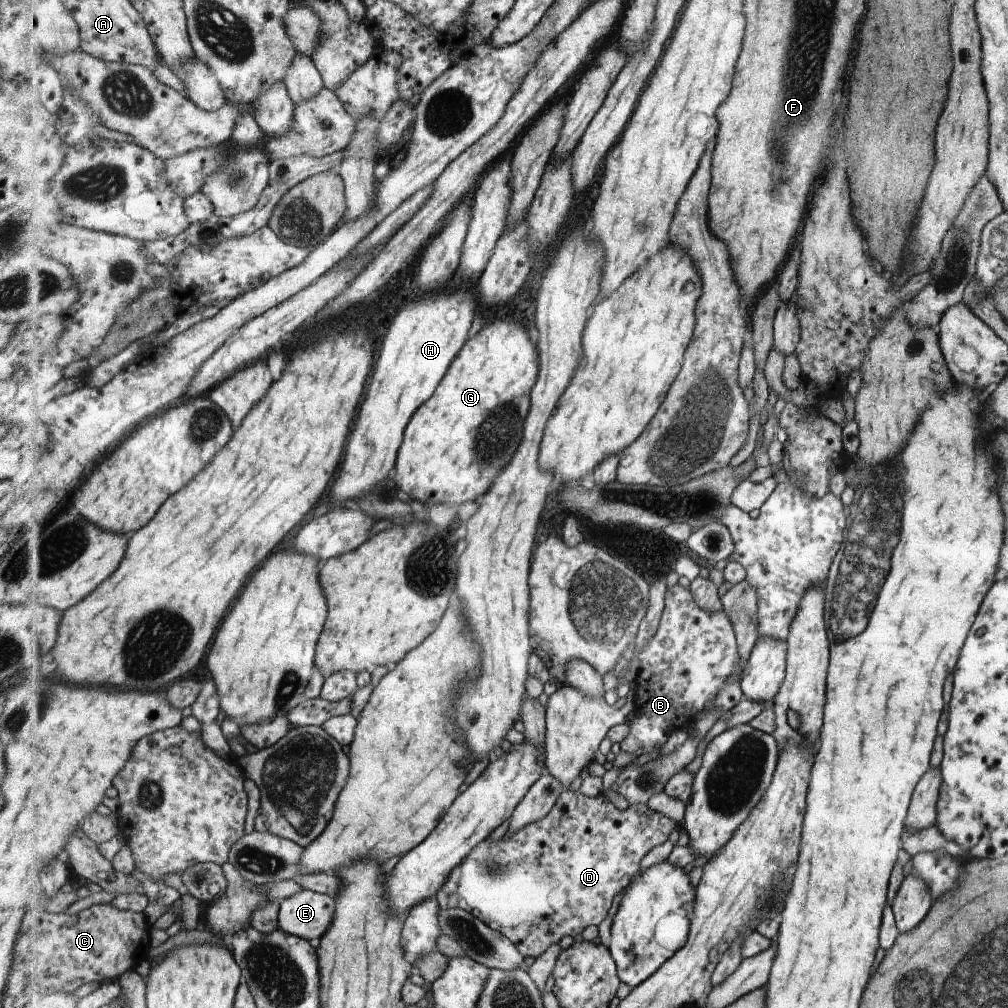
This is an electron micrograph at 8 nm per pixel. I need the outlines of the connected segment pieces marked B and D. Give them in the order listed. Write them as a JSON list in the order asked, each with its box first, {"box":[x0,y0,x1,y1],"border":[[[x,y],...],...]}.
[{"box":[620,583,741,758],"border":[[[677,583],[666,591],[665,610],[657,634],[641,649],[639,660],[640,671],[631,696],[635,716],[627,722],[628,735],[620,742],[621,751],[635,758],[665,746],[673,730],[695,727],[697,716],[706,710],[705,704],[714,703],[720,689],[740,672],[741,657],[736,631],[724,609],[719,612],[705,610],[694,599],[690,587],[683,588]]]},{"box":[437,788,682,959],"border":[[[566,788],[560,794],[559,800],[553,807],[553,810],[551,810],[546,817],[524,826],[517,832],[511,833],[509,837],[503,837],[497,841],[487,837],[483,842],[475,846],[468,856],[464,858],[464,861],[460,862],[455,868],[452,868],[452,871],[448,874],[444,885],[437,894],[440,900],[440,906],[443,909],[461,907],[471,911],[477,918],[480,918],[496,931],[502,932],[507,938],[510,938],[523,955],[533,956],[533,958],[536,959],[542,954],[545,954],[550,946],[561,942],[565,936],[579,936],[579,934],[581,934],[587,926],[591,926],[591,924],[599,926],[599,924],[605,920],[605,916],[609,914],[609,910],[611,910],[611,906],[613,906],[613,902],[615,902],[615,896],[624,892],[636,878],[636,874],[639,872],[639,868],[641,868],[641,860],[643,860],[655,846],[669,842],[669,834],[671,834],[673,830],[682,830],[682,823],[673,821],[669,816],[665,816],[665,814],[651,810],[651,808],[647,806],[647,803],[644,805],[631,805],[622,811],[619,810],[607,796],[604,796],[603,793],[590,797],[581,789],[573,791]]]}]

